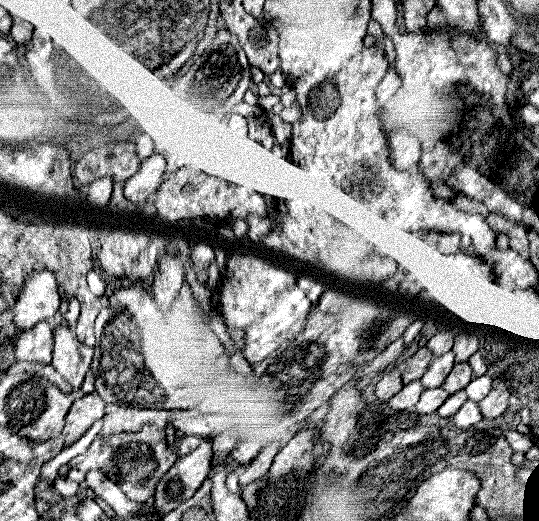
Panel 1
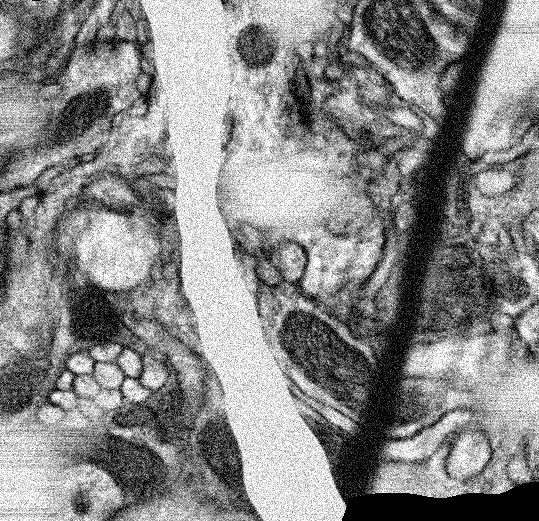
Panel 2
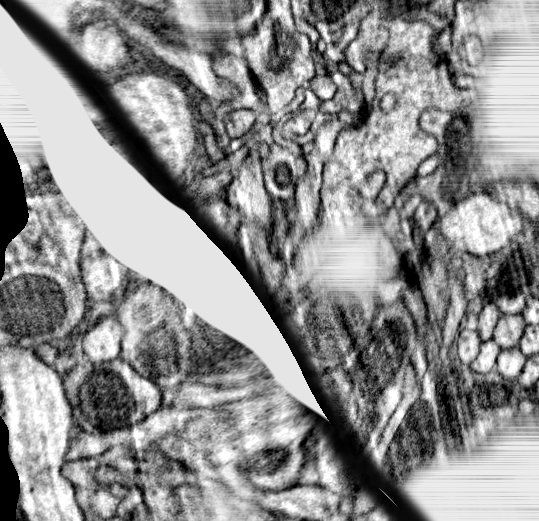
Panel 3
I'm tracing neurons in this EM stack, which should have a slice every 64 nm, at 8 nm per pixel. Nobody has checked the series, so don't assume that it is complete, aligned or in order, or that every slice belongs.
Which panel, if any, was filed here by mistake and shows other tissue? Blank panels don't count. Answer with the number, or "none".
none

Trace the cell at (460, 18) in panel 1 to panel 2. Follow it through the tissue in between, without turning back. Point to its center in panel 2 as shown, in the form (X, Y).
(101, 12)

